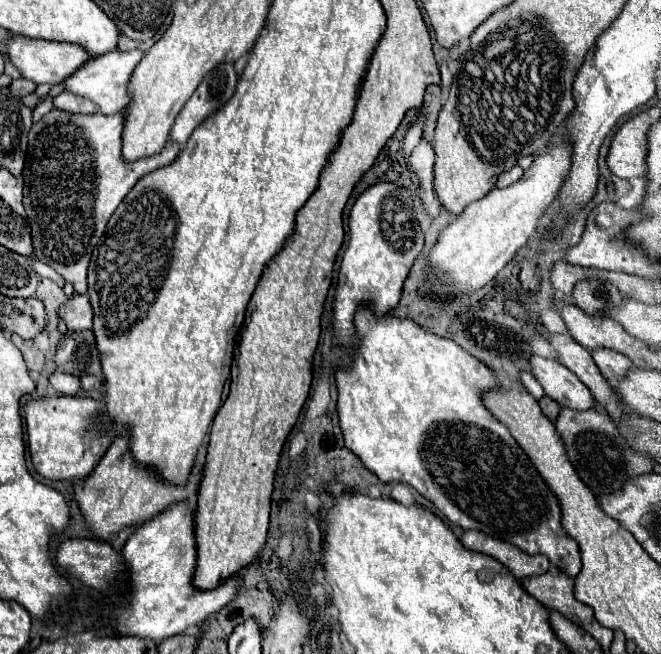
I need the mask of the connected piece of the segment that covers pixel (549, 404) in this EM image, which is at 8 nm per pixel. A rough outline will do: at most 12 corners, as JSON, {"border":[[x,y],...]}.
{"border":[[542,398],[538,404],[548,420],[554,422],[560,406],[552,398]]}

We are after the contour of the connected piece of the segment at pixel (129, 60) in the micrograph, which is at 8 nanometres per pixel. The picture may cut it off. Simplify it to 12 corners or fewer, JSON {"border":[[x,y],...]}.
{"border":[[112,50],[64,80],[104,114],[132,100],[130,76],[142,50]]}

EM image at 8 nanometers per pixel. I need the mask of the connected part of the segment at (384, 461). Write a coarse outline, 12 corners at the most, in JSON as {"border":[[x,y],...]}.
{"border":[[362,306],[336,372],[346,446],[450,522],[580,548],[492,370]]}

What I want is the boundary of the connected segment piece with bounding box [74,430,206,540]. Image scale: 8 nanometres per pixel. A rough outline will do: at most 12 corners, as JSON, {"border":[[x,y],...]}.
{"border":[[122,430],[76,502],[100,540],[194,500],[206,454],[172,486],[132,458]]}

